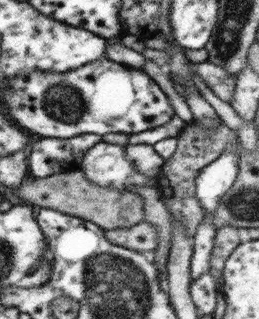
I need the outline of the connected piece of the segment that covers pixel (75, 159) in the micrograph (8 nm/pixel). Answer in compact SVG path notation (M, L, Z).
M86 133L72 139L43 138L32 145L28 157L33 178L46 178L61 172L79 170L84 154L102 141L102 135Z

